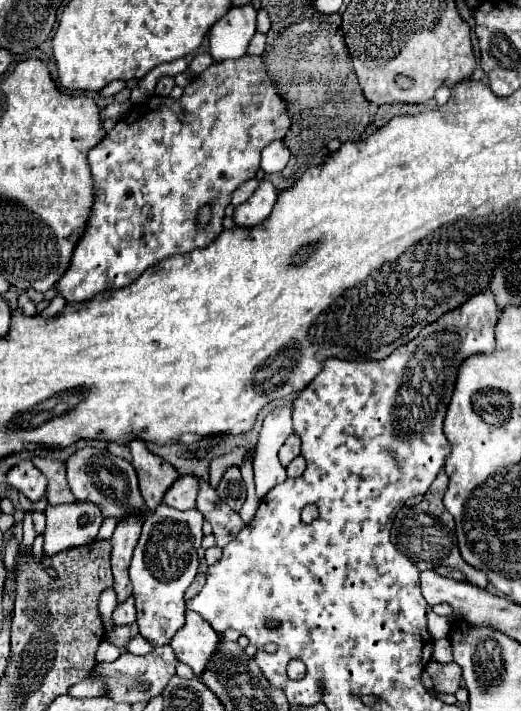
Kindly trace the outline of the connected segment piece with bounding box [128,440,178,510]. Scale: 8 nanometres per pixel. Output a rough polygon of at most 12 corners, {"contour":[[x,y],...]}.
{"contour":[[144,440],[128,448],[142,498],[154,510],[178,472]]}

